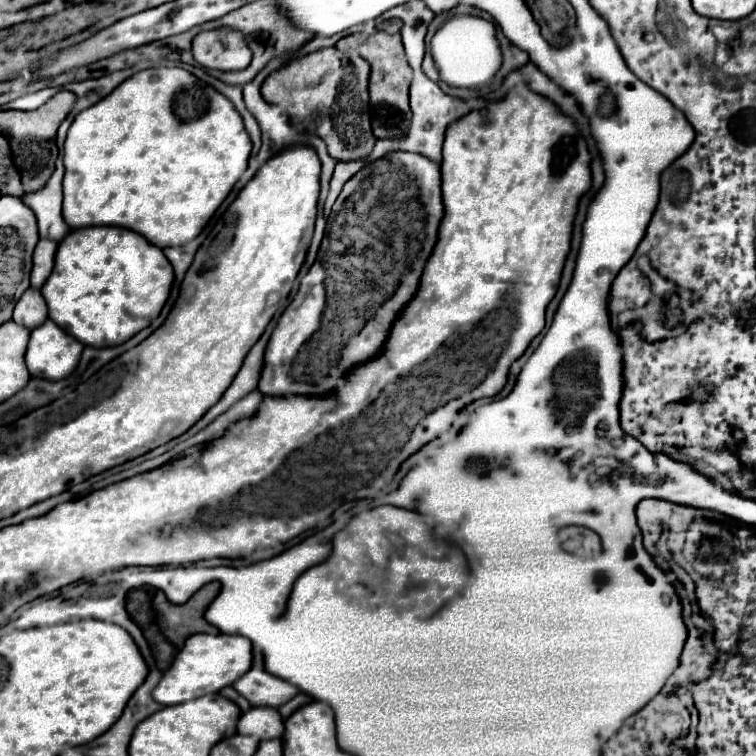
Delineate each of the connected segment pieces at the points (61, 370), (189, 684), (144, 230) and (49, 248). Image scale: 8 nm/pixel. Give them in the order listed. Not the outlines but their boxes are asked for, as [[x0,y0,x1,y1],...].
[[25,321,83,381],[153,635,251,705],[63,67,251,247],[31,239,57,289]]

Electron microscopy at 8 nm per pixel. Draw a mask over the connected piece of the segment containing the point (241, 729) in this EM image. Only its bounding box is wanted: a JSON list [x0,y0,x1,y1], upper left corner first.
[237,707,285,741]

